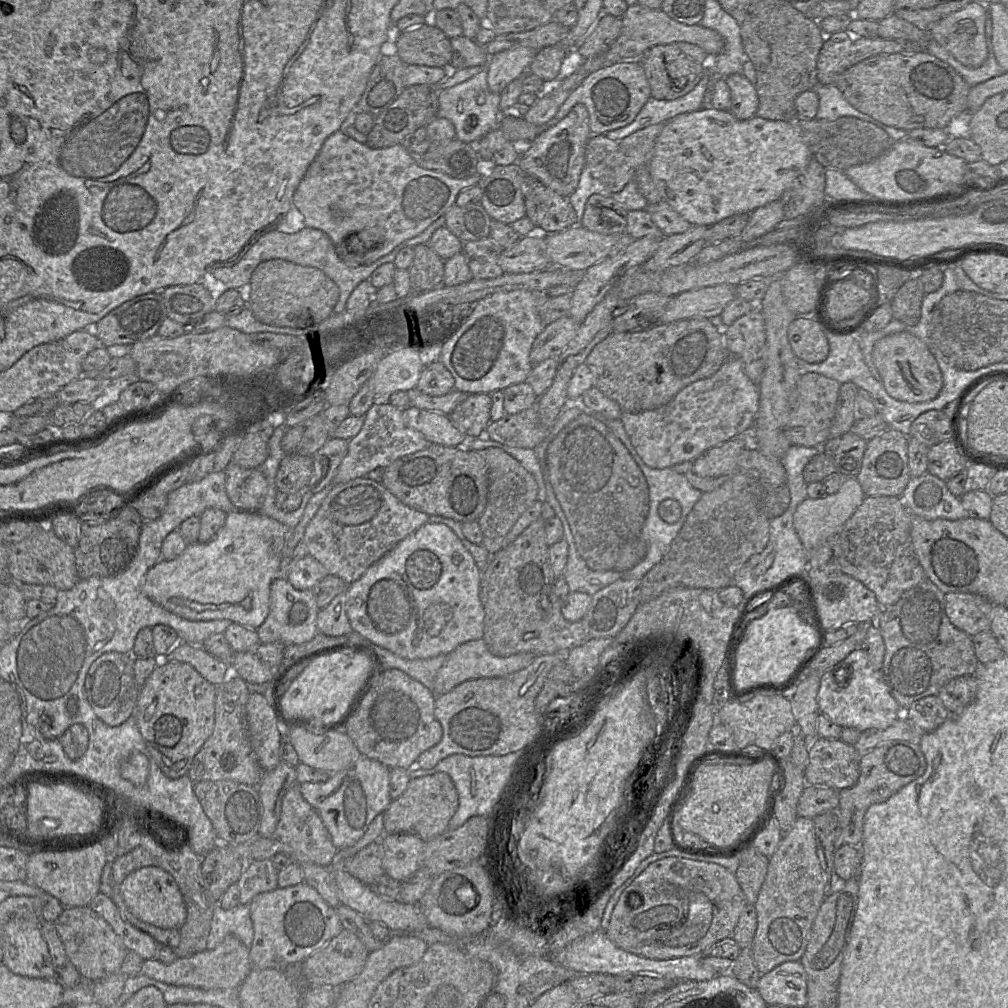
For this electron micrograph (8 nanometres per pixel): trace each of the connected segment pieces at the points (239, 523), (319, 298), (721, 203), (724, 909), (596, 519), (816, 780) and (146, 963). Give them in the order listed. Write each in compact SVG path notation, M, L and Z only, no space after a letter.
M258 511L228 513L224 525L209 542L188 544L177 558L159 560L151 567L143 577L142 592L158 605L184 619L228 619L256 630L269 613L270 585L279 573L282 551L290 530Z
M272 259L261 262L249 282L249 308L262 323L276 327L307 328L334 313L339 288L323 271L292 262Z
M709 108L682 113L667 121L656 139L652 156L648 162L648 168L662 201L668 203L692 226L711 226L732 215L751 213L759 207L780 199L782 194L791 186L792 182L806 169L811 158L812 153L800 136L794 123L782 120L767 120L756 115L747 120L739 120L728 110Z
M670 856L650 863L621 893L609 926L605 931L609 940L620 949L654 959L699 956L711 945L733 938L738 919L747 899L735 877L725 867L698 860Z
M583 411L550 443L547 465L579 555L592 570L614 570L623 547L639 537L649 512L648 484L640 467L605 423L589 411Z
M818 737L812 741L808 752L808 764L804 770L807 785L828 786L838 791L854 786L860 776L861 754L853 745L840 739Z
M230 934L214 949L206 949L189 957L177 958L170 963L146 959L143 961L140 974L175 986L190 986L201 989L227 989L239 988L250 971L249 948L236 936Z

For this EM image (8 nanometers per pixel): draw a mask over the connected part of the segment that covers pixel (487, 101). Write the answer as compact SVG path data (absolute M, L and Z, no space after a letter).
M487 69L452 87L439 91L438 117L449 119L455 128L458 140L476 143L489 132L500 128L500 94L492 92L487 83Z

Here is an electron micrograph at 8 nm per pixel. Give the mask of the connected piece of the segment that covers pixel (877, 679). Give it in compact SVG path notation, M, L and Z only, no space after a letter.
M864 648L855 649L822 675L817 703L820 713L832 722L860 732L885 729L903 715L903 710L892 696L882 670L874 668Z

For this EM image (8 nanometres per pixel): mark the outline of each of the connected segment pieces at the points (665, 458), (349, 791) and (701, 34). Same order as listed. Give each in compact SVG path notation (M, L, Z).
M730 355L711 377L683 388L669 403L638 413L622 412L622 422L642 461L654 469L694 461L708 449L751 432L758 412L759 388L746 375L742 361Z
M364 755L325 782L299 785L303 798L316 810L337 849L354 845L373 819L383 814L392 799L389 794L390 768Z
M635 3L627 8L622 18L622 28L617 39L610 45L610 47L603 53L598 55L604 55L606 61L609 62L631 62L639 61L641 55L648 50L649 48L660 45L660 44L676 44L678 42L689 42L698 45L704 51L708 53L709 56L714 56L722 52L724 49L724 39L723 37L715 30L703 27L700 24L687 25L681 22L678 22L671 17L669 17L663 10L652 9Z

